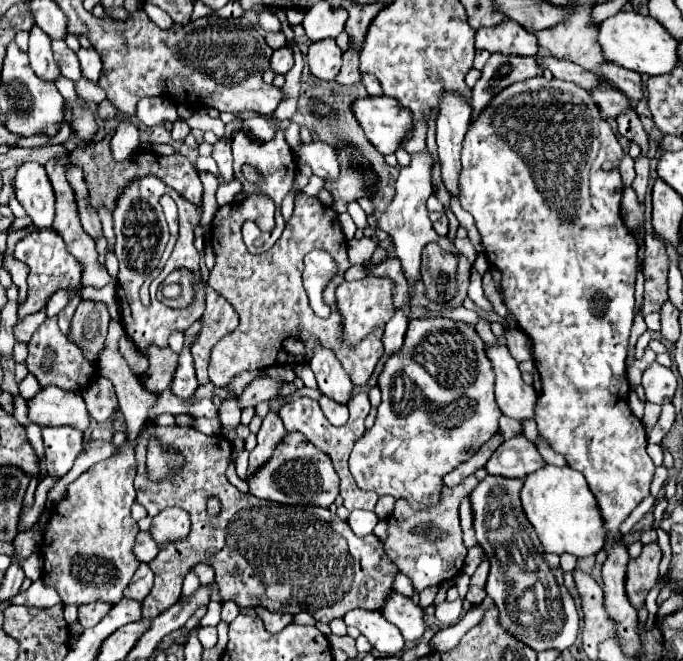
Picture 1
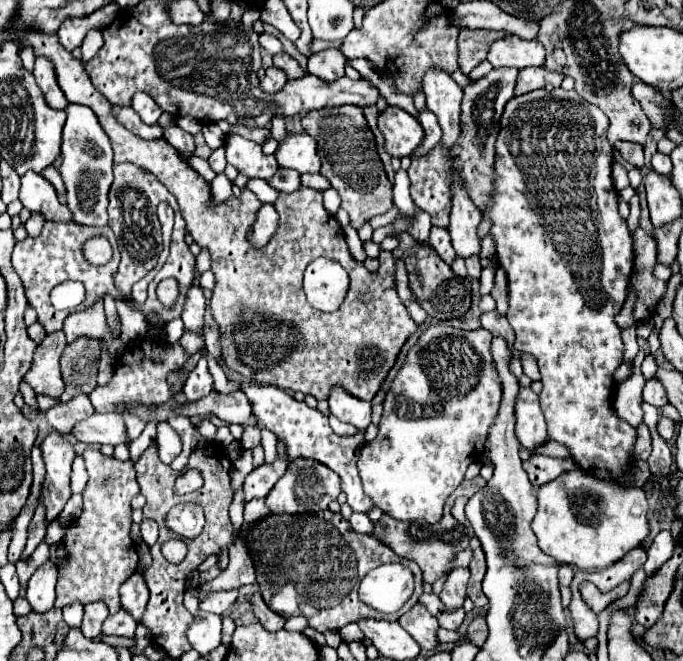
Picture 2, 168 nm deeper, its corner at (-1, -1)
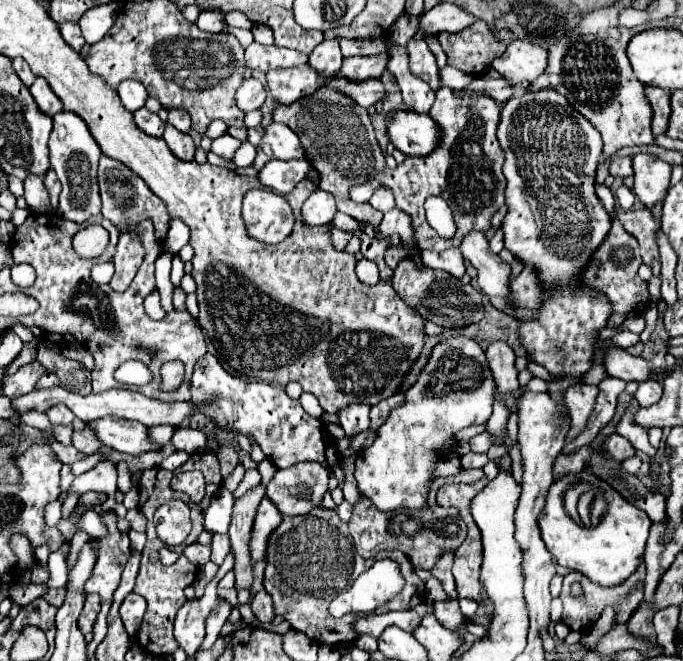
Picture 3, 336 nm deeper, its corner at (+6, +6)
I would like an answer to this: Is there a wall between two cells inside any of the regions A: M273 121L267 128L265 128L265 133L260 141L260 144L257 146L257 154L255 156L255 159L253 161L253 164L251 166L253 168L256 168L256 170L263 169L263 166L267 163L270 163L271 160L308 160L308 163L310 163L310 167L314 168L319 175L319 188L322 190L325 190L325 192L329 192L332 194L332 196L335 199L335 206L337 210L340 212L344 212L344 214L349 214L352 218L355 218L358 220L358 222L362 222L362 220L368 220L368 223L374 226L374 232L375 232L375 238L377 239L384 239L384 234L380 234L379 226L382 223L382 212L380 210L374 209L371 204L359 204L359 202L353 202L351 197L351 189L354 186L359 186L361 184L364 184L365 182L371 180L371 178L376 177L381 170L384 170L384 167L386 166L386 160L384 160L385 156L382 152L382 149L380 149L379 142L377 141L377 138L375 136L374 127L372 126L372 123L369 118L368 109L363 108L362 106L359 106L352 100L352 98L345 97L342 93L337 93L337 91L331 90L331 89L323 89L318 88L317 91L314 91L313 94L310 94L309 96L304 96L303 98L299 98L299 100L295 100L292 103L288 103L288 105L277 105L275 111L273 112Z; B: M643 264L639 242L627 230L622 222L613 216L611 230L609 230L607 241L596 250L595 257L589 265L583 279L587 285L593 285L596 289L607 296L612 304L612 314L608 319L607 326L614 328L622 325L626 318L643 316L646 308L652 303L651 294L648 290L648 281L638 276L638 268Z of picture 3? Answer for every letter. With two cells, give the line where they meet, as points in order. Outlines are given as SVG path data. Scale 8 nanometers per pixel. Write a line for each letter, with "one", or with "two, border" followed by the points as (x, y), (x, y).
A: two, border (274, 122), (283, 123), (299, 138), (305, 158)
B: one

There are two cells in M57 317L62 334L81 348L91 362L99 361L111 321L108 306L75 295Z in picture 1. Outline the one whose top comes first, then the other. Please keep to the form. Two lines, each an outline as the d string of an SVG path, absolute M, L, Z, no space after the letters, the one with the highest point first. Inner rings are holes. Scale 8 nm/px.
M75 295L74 297L72 297L72 299L70 299L70 302L68 303L68 305L66 305L65 308L62 309L57 314L59 330L61 330L64 336L70 337L71 322L76 312L78 303L80 302L80 299L81 297L78 297L77 295Z
M80 299L71 322L69 339L91 362L99 361L110 321L110 312L104 302Z

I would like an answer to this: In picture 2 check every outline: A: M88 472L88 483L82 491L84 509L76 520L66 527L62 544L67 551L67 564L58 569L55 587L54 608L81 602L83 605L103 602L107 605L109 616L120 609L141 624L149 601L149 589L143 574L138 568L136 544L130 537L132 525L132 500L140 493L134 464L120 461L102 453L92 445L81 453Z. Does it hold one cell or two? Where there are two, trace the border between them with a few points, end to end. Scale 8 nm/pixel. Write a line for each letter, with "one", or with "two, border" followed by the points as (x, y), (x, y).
A: two, border (139, 572), (134, 573), (119, 587), (120, 608)

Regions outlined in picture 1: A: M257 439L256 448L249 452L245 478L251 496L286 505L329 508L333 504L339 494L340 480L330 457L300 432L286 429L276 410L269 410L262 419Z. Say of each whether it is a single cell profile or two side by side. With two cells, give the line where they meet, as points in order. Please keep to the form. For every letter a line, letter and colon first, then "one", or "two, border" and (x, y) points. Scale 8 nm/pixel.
A: two, border (288, 430), (267, 460), (251, 474), (248, 474)

